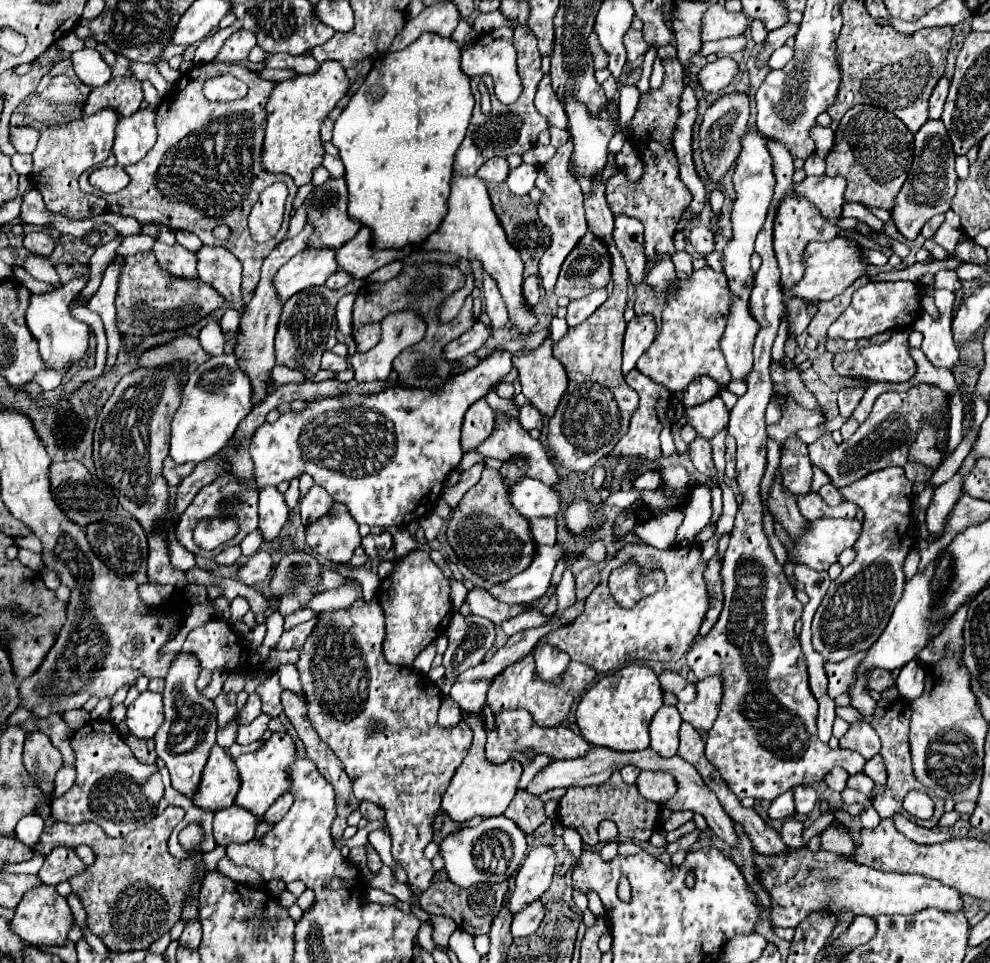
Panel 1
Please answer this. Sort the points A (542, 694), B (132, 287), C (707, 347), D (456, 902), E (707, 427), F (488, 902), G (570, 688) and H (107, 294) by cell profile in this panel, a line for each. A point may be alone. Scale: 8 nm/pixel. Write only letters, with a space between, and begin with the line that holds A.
A G
B
C
D F
E
H

